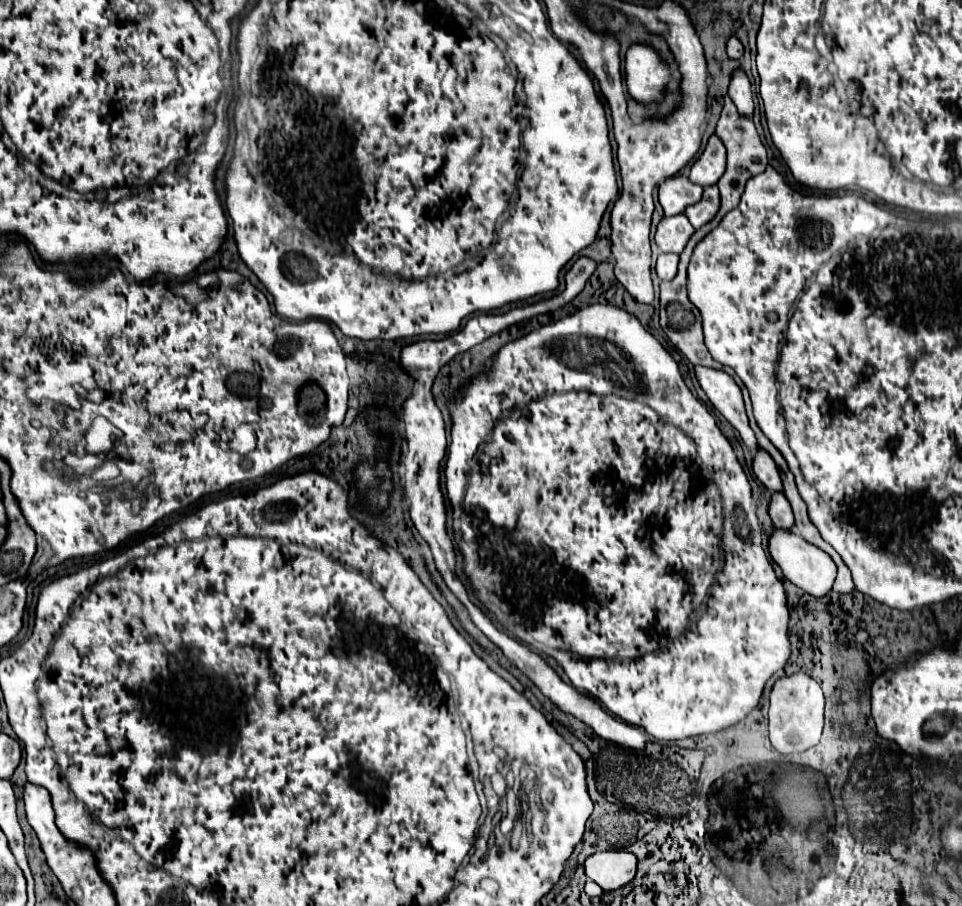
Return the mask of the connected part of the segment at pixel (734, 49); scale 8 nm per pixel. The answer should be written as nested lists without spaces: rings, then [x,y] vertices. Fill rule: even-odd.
[[[735,34],[727,40],[727,54],[729,54],[729,58],[735,58],[735,60],[739,60],[743,56],[743,44]]]

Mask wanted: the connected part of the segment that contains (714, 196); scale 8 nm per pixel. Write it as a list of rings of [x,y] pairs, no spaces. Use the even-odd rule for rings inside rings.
[[[709,186],[705,188],[703,198],[685,210],[685,216],[689,218],[693,228],[701,228],[703,224],[715,218],[717,210],[719,210],[719,190],[717,186]]]

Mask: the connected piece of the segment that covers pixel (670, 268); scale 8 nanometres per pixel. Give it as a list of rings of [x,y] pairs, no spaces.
[[[659,254],[655,266],[659,280],[673,280],[677,274],[677,262],[679,262],[677,254]]]

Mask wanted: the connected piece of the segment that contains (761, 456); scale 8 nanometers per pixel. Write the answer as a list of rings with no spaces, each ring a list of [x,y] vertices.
[[[761,446],[753,452],[753,472],[755,472],[755,476],[759,478],[759,482],[765,484],[765,488],[767,488],[769,492],[783,490],[777,464],[775,464],[773,458],[769,456],[769,452],[763,450]]]

